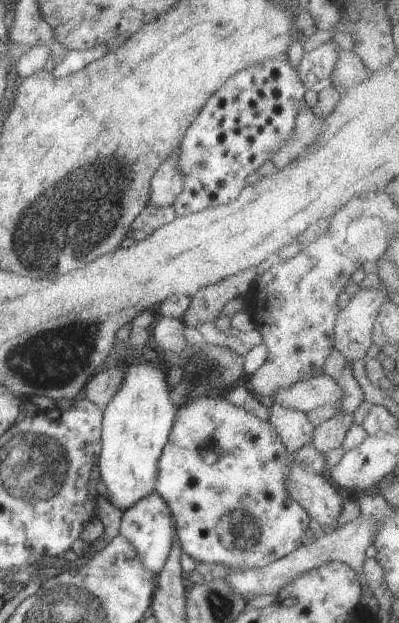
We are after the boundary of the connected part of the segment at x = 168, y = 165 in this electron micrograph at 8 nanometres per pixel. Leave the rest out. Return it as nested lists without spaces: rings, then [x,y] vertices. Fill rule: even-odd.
[[[178,152],[172,153],[151,179],[148,204],[162,209],[172,206],[183,190],[184,175],[178,167]]]

